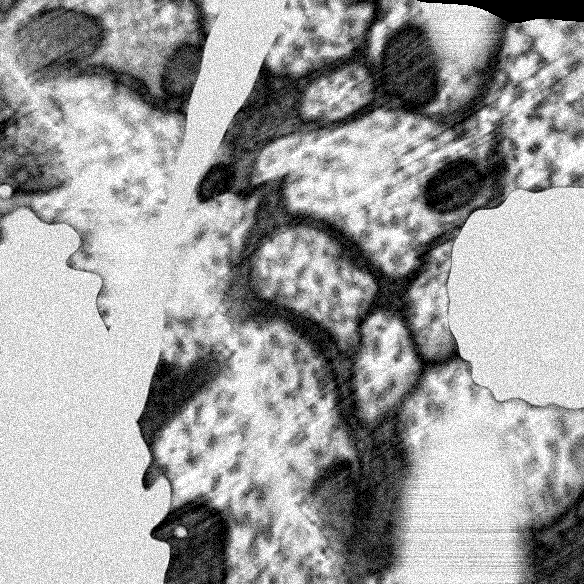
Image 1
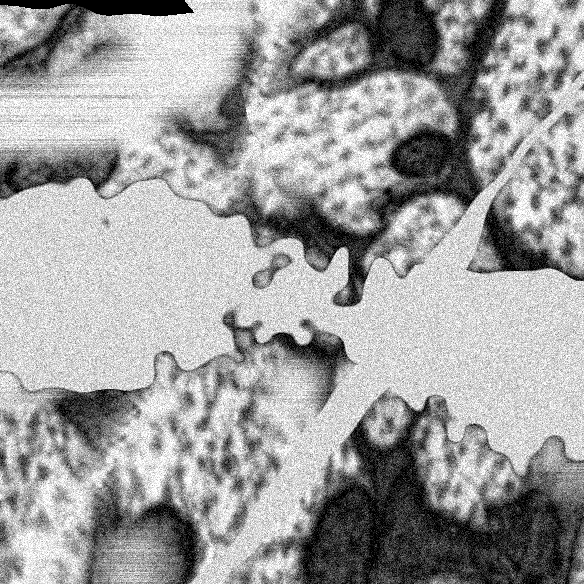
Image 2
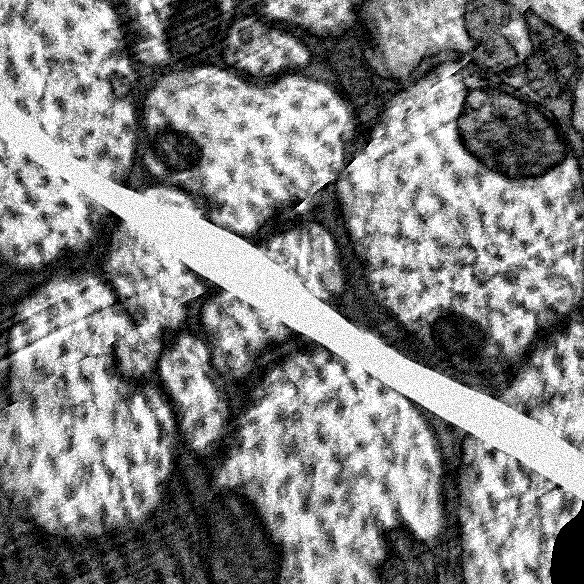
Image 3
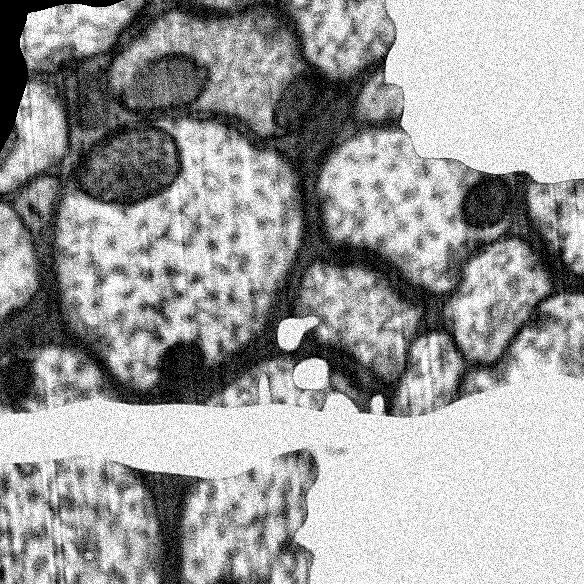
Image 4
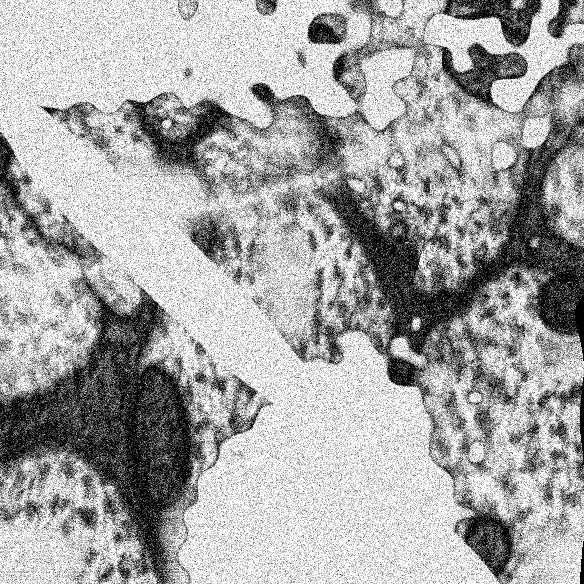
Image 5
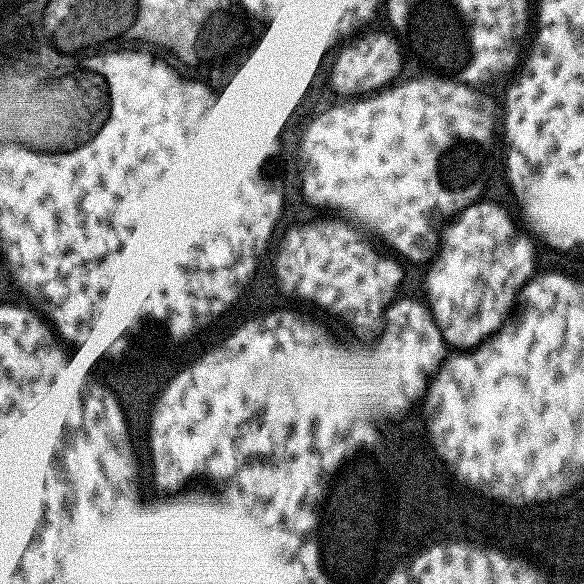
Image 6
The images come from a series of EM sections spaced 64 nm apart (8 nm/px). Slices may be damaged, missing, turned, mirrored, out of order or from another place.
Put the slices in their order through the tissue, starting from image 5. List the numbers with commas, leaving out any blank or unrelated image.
5, 1, 6, 4, 2, 3

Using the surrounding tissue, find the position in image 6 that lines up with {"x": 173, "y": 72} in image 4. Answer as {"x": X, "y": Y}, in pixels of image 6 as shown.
{"x": 101, "y": 9}

